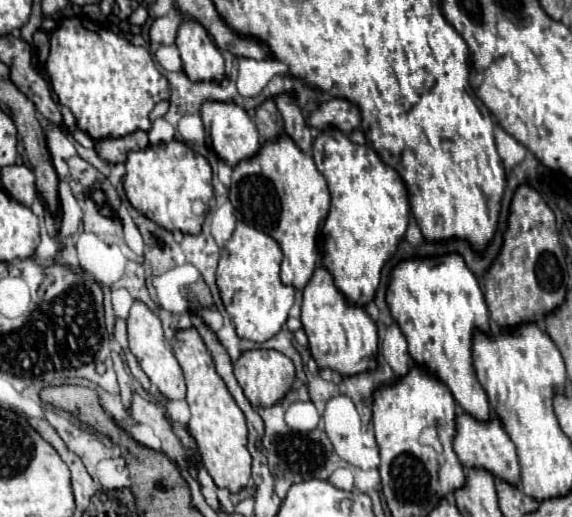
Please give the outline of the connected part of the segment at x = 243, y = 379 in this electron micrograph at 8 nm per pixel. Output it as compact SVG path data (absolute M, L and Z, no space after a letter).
M249 350L243 352L241 358L235 362L235 376L245 396L255 408L275 406L275 402L279 402L291 390L295 382L295 366L291 358L287 358L277 350Z

